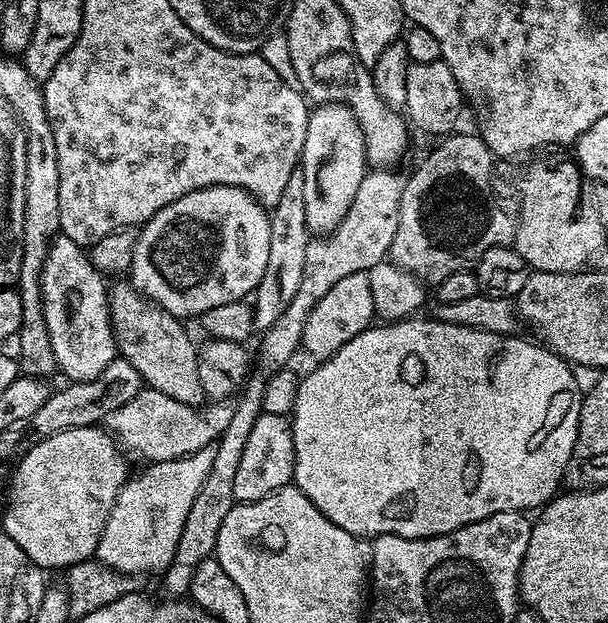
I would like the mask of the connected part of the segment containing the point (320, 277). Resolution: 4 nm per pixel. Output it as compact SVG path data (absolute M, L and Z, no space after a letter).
M375 168L370 172L364 173L361 180L361 188L357 188L357 196L353 196L353 204L349 204L349 212L345 212L345 218L337 228L333 228L331 234L315 236L310 239L305 248L305 268L301 275L301 281L297 287L297 293L293 295L293 300L289 300L289 308L281 312L281 317L276 323L272 324L268 330L262 331L259 342L259 358L257 354L257 366L259 362L259 371L252 373L246 379L241 393L234 399L235 407L231 410L231 415L227 418L227 423L221 426L221 433L214 443L215 455L213 456L213 468L209 468L209 476L205 476L205 484L193 496L193 504L189 504L189 516L185 516L185 524L181 528L181 540L177 540L177 552L173 552L173 560L162 571L163 590L168 599L179 600L190 591L193 572L197 570L197 564L201 560L212 557L217 548L217 536L221 532L221 524L225 524L225 516L237 505L233 496L233 479L237 477L237 467L241 461L241 451L245 448L245 440L249 440L249 432L253 430L253 424L257 424L260 414L263 413L263 396L265 384L272 374L284 369L287 362L295 353L300 353L303 345L303 329L305 320L309 320L309 312L317 308L317 300L323 299L329 288L337 284L345 276L354 274L366 274L373 264L384 261L391 253L393 236L397 236L397 220L399 219L399 209L401 208L401 196L403 195L404 175L399 175L400 171L395 168Z

